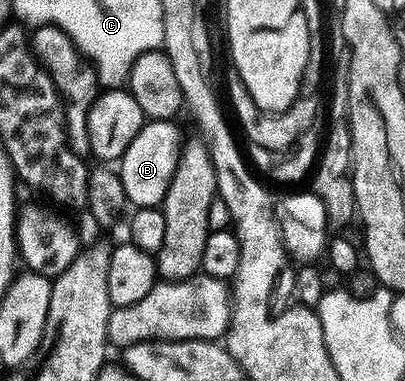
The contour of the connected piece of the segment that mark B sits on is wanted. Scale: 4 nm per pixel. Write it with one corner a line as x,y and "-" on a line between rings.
145,121
143,128
134,136
130,148
118,160
118,173
122,187
125,189
127,201
133,207
155,206
163,203
166,192
170,188
170,180
174,180
174,168
180,159
182,137
175,121

